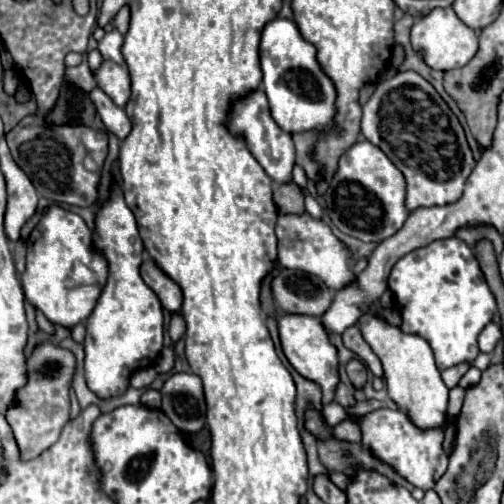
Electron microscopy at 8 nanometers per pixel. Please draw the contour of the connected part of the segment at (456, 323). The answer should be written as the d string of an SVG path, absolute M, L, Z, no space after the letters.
M456 236L436 240L400 258L388 278L396 306L402 314L402 330L422 336L436 358L438 370L452 368L460 362L474 362L478 356L478 334L490 324L496 312L496 298L490 292L478 266L474 250Z

